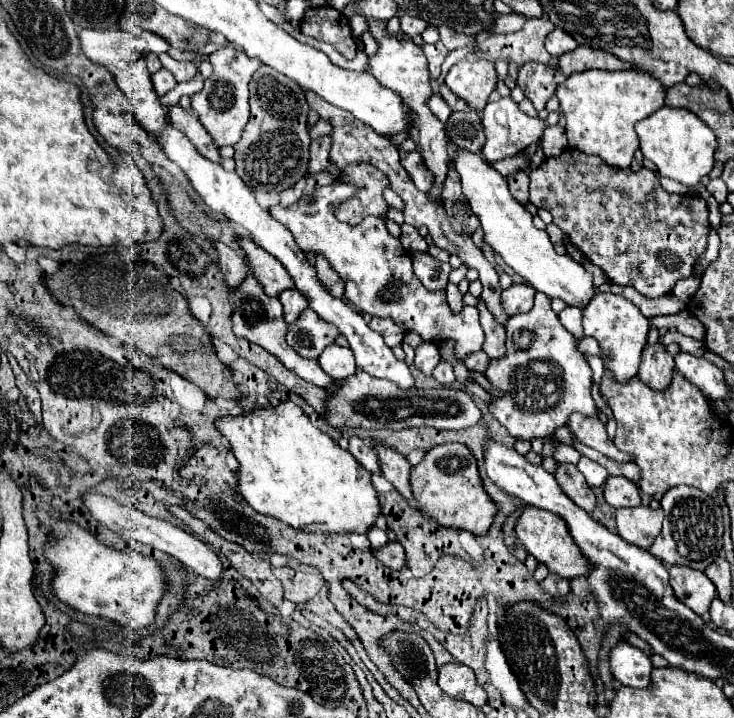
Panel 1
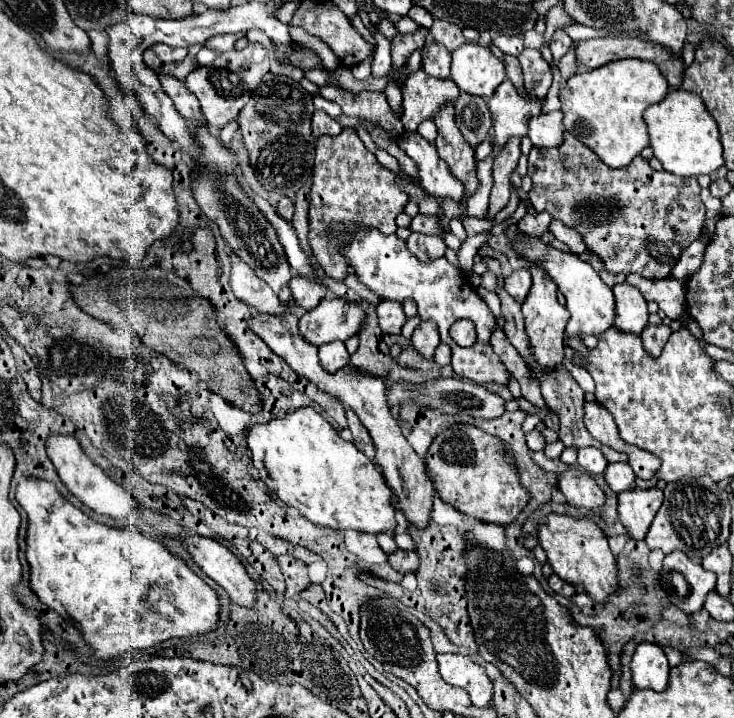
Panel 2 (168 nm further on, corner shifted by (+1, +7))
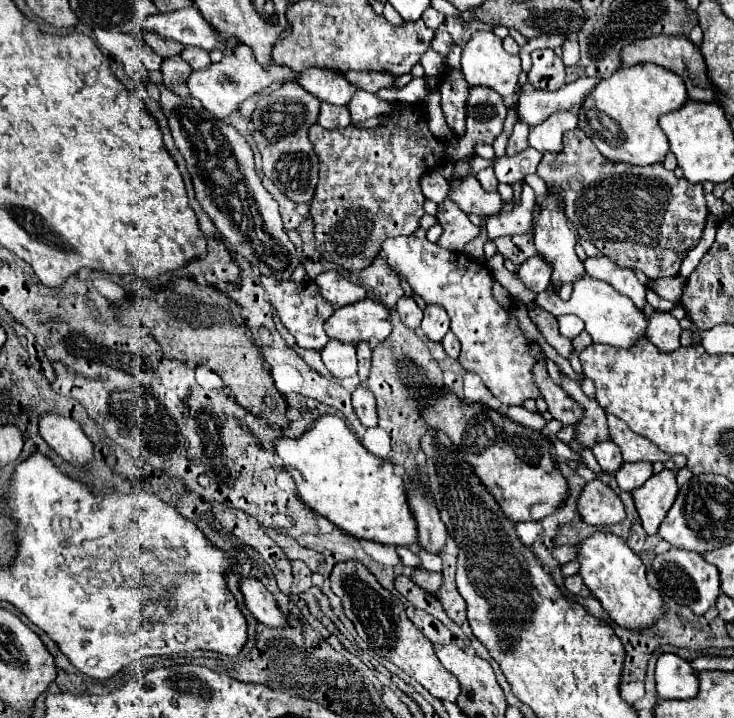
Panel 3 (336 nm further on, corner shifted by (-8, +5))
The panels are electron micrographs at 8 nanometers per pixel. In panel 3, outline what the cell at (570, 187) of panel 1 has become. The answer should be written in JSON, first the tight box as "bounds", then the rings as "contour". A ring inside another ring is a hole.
{"bounds":[536,128,708,280],"contour":[[[578,128],[564,134],[562,152],[542,156],[536,174],[560,196],[564,214],[580,238],[590,240],[616,266],[642,270],[650,280],[678,276],[684,256],[702,236],[708,216],[702,184],[674,178],[662,164],[640,168],[612,162]]]}

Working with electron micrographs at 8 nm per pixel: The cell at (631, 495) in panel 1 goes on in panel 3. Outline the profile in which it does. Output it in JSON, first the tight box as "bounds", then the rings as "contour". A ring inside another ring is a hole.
{"bounds":[616,462,652,492],"contour":[[[634,462],[634,464],[622,464],[616,472],[616,482],[620,490],[632,492],[634,488],[642,486],[652,476],[652,464],[648,462]]]}

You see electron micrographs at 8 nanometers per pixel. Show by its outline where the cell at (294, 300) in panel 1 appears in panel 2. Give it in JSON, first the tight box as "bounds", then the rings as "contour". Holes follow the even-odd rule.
{"bounds":[289,276,327,310],"contour":[[[295,276],[289,282],[293,298],[297,300],[297,304],[305,310],[315,308],[315,304],[319,304],[325,296],[327,296],[327,288],[315,280],[309,280],[305,276]]]}

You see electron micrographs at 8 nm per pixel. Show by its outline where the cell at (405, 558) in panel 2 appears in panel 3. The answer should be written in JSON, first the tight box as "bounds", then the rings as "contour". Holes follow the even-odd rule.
{"bounds":[412,568,442,594],"contour":[[[412,568],[412,582],[416,582],[422,590],[436,594],[436,590],[442,584],[442,574],[440,572],[430,572],[426,568]]]}

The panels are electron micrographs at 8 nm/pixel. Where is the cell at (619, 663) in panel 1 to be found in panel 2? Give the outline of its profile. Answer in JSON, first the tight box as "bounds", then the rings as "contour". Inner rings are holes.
{"bounds":[631,644,669,692],"contour":[[[639,644],[631,660],[633,684],[637,688],[649,688],[663,692],[669,686],[669,662],[661,646],[657,644]]]}

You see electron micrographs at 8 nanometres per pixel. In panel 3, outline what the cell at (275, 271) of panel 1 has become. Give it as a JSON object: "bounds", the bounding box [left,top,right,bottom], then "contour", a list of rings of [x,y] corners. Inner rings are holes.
{"bounds":[158,86,300,280],"contour":[[[158,86],[162,92],[162,110],[168,118],[174,142],[186,160],[192,176],[196,200],[210,216],[218,232],[264,276],[276,280],[290,280],[292,270],[300,264],[296,246],[286,236],[278,204],[262,186],[254,170],[254,156],[248,142],[236,128],[226,126],[222,120],[212,118],[196,98],[180,98]]]}

